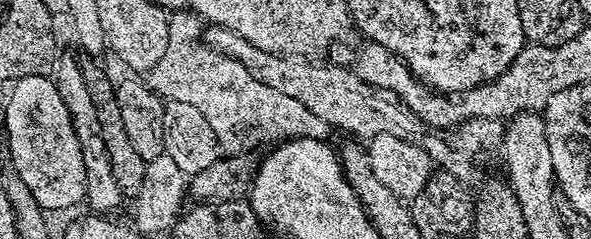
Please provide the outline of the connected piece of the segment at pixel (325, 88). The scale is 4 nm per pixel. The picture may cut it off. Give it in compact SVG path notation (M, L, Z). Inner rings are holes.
M210 25L202 33L202 43L212 48L214 52L219 52L223 56L228 56L233 60L239 60L241 66L253 74L253 78L261 81L269 90L277 90L277 94L286 94L289 98L294 98L296 102L301 102L305 110L312 114L317 114L321 122L325 122L332 128L343 132L348 132L348 137L359 142L370 142L371 135L371 96L367 96L370 84L364 84L353 74L346 76L343 72L330 72L327 68L317 68L315 63L308 62L303 58L294 58L291 55L278 56L272 52L261 50L261 46L253 46L253 42L245 42L241 34L233 34L225 26Z

